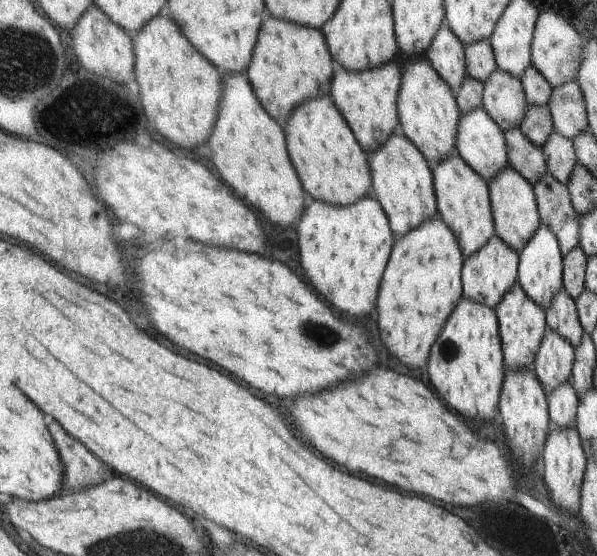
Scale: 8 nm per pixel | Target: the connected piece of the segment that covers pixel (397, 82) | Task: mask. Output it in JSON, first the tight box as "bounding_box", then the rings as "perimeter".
{"bounding_box":[330,62,403,153],"perimeter":[[[335,62],[335,77],[330,96],[347,119],[356,138],[368,153],[376,152],[394,134],[401,131],[399,118],[399,96],[403,85],[403,74],[394,62],[388,62],[372,70],[354,72]]]}

